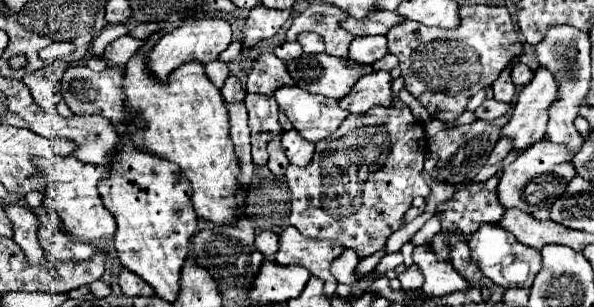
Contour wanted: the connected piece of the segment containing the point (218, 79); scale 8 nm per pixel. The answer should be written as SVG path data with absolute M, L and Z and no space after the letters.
M216 60L216 62L208 62L206 64L206 74L208 74L208 78L212 80L212 84L216 88L222 88L224 82L226 82L226 78L230 76L230 70L228 70L228 66L224 62Z

